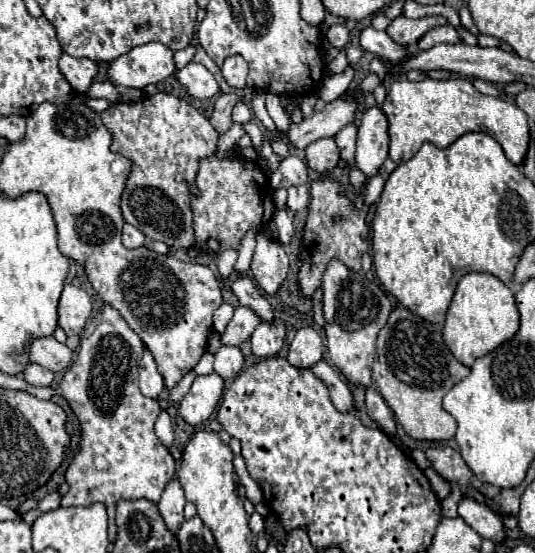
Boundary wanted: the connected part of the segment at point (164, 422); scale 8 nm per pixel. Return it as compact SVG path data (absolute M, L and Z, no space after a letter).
M163 411L163 413L159 415L159 419L157 419L157 423L155 423L155 433L157 433L157 437L161 439L161 443L163 443L165 447L171 447L171 443L174 441L174 429L173 425L171 425L171 419L169 419L169 415L167 415L167 411Z

